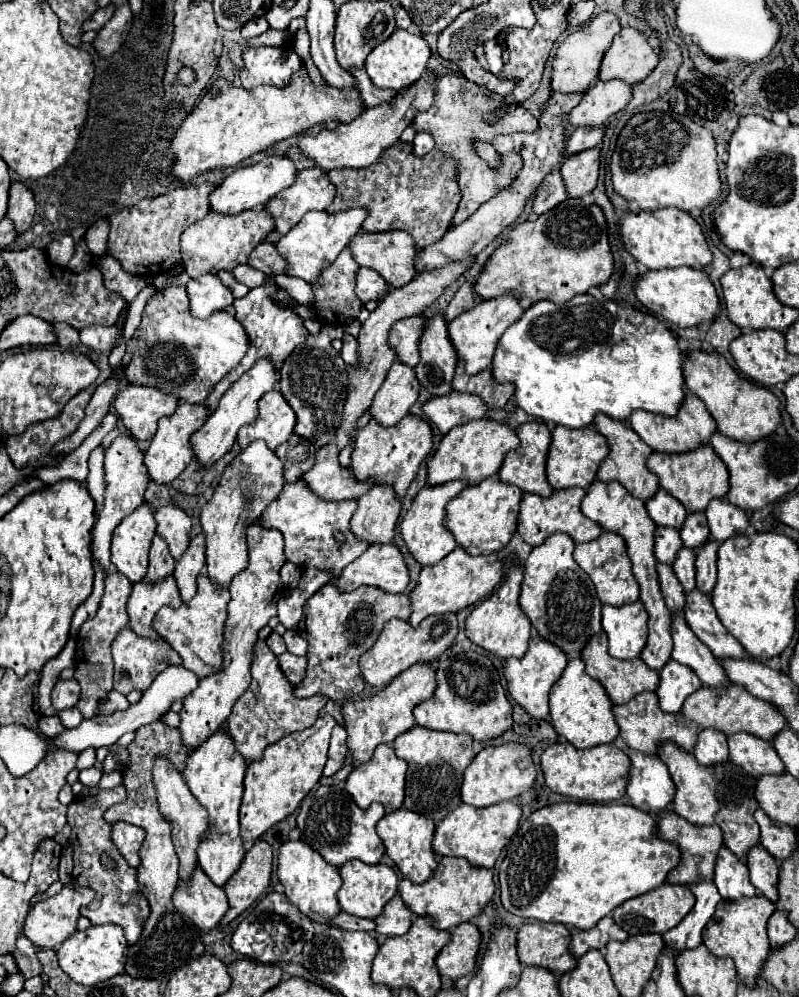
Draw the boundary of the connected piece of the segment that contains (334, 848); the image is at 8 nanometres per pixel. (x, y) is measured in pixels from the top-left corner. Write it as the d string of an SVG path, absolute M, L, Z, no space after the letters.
M317 783L299 805L297 827L301 831L301 839L309 843L315 851L319 851L321 857L335 867L341 867L345 861L351 859L375 865L385 855L385 847L375 831L375 825L383 815L385 807L381 803L371 803L369 809L359 809L351 795L327 793L325 787Z

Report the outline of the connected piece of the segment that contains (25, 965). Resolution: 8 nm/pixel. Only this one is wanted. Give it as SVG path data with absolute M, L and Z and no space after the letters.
M21 933L21 937L17 939L15 943L15 951L11 953L15 957L15 963L17 963L17 969L19 973L29 979L29 977L35 977L35 975L41 975L41 963L37 959L37 949L33 947L33 943Z

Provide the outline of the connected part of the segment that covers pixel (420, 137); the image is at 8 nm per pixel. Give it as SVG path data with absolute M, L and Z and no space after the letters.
M417 133L411 147L417 157L425 157L433 149L433 137L429 133Z

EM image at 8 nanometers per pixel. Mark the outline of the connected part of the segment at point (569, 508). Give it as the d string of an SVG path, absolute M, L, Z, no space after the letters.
M569 487L569 489L555 491L551 497L541 497L541 495L535 495L535 493L525 493L521 503L519 503L517 535L525 543L529 543L531 547L539 545L541 541L545 541L555 531L567 533L569 537L575 539L575 543L587 543L591 539L597 539L601 535L601 527L595 521L587 519L581 513L581 509L579 509L583 495L585 495L585 491L581 487Z

